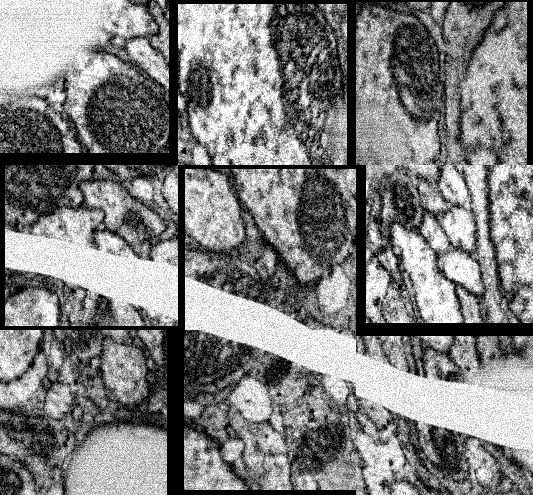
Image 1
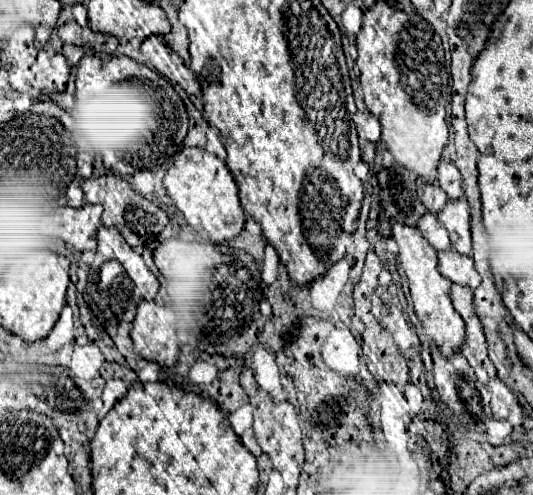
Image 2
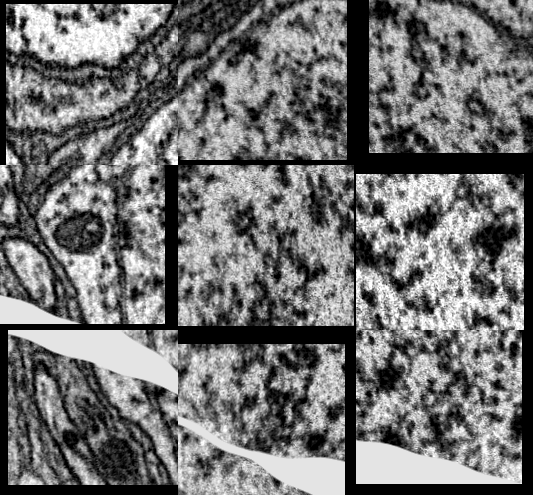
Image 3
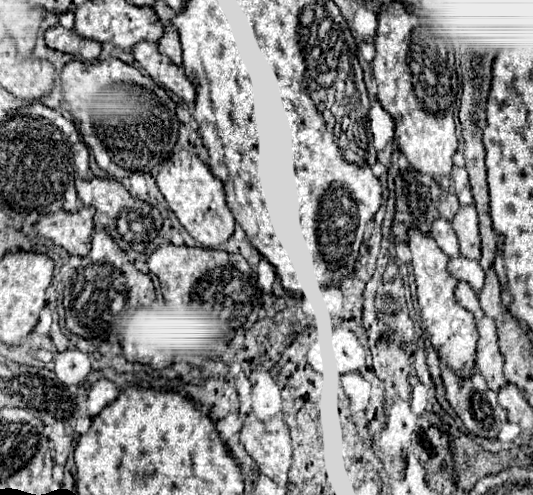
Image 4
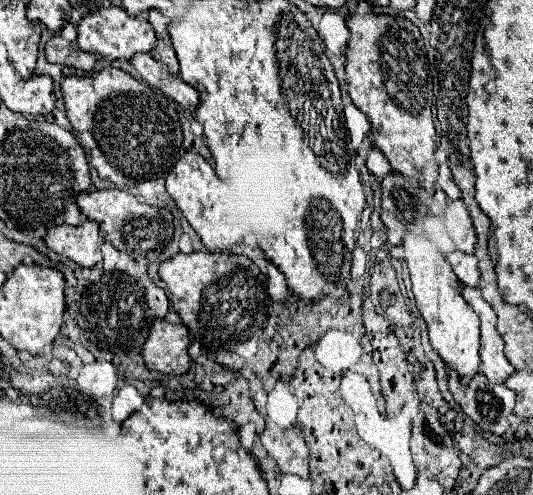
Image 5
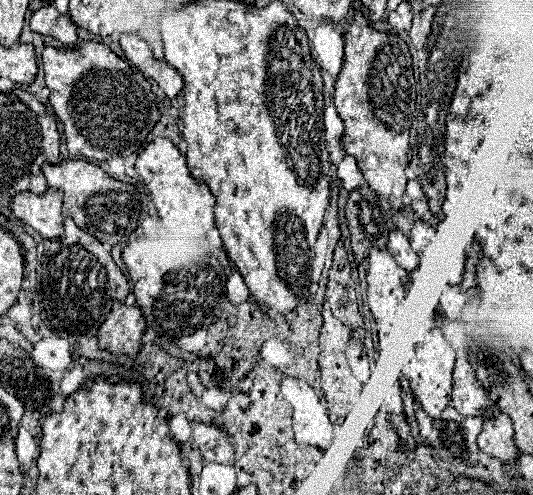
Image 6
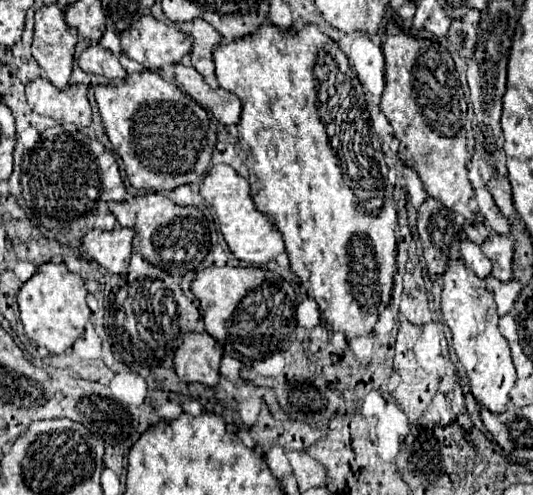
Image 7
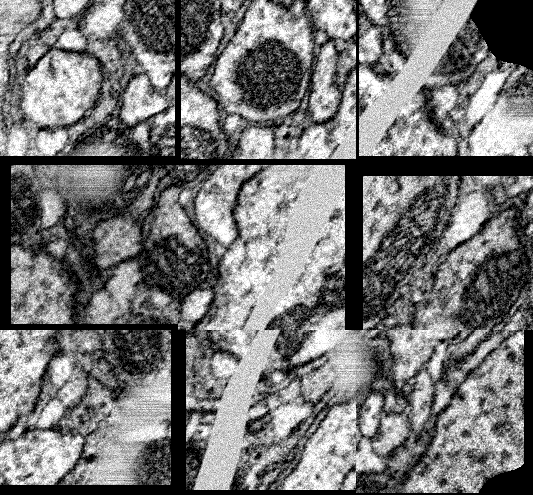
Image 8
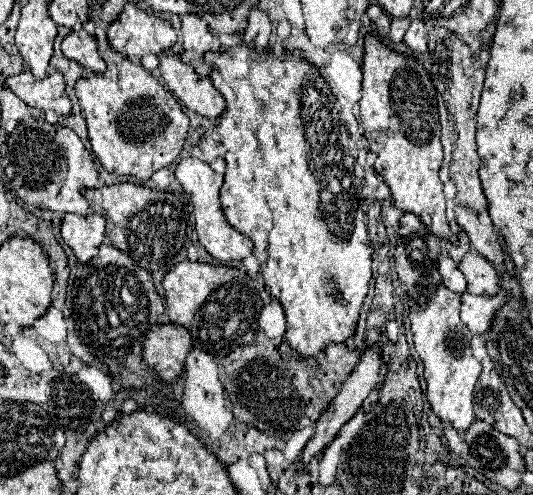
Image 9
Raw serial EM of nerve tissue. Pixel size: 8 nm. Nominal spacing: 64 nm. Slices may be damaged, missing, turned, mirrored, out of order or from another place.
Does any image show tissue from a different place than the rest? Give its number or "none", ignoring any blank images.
3

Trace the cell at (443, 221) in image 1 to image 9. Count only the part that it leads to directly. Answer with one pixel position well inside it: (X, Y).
(482, 280)

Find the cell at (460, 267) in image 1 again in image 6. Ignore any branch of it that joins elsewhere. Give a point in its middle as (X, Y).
(452, 300)

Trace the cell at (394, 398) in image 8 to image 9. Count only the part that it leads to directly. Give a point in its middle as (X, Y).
(457, 251)

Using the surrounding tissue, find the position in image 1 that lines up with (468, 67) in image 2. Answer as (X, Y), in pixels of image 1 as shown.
(460, 83)

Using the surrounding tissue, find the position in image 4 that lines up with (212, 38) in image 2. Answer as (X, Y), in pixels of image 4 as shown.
(205, 40)

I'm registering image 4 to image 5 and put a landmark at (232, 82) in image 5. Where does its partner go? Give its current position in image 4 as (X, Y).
(234, 82)

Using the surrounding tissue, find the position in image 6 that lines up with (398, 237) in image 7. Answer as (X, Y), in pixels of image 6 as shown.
(328, 228)

